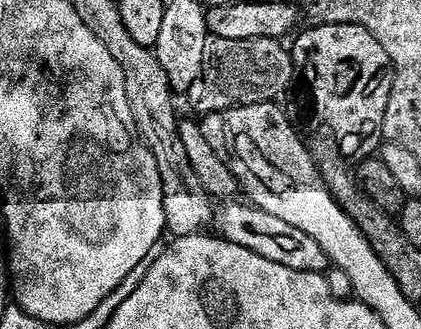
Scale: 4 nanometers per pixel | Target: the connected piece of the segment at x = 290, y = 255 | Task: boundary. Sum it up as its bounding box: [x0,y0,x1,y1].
[215,202,331,274]

